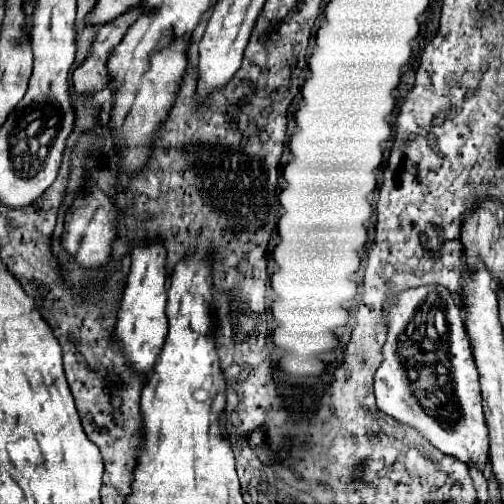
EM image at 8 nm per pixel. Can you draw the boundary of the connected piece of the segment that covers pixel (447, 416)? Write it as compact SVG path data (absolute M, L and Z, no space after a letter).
M425 285L391 297L385 311L389 319L389 333L383 345L385 359L375 373L375 399L379 411L417 429L441 453L467 465L471 463L477 471L485 473L489 465L489 431L481 409L479 373L473 351L469 349L469 337L465 337L461 307L445 287Z

